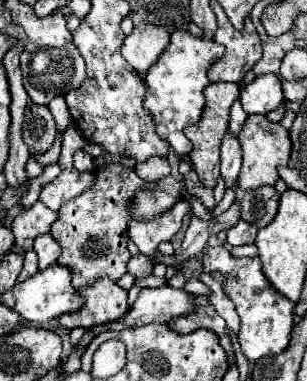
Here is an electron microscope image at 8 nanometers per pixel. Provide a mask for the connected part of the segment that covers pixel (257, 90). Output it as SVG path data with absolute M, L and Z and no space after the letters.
M261 74L241 90L241 104L247 114L267 114L283 100L281 80L275 74Z

